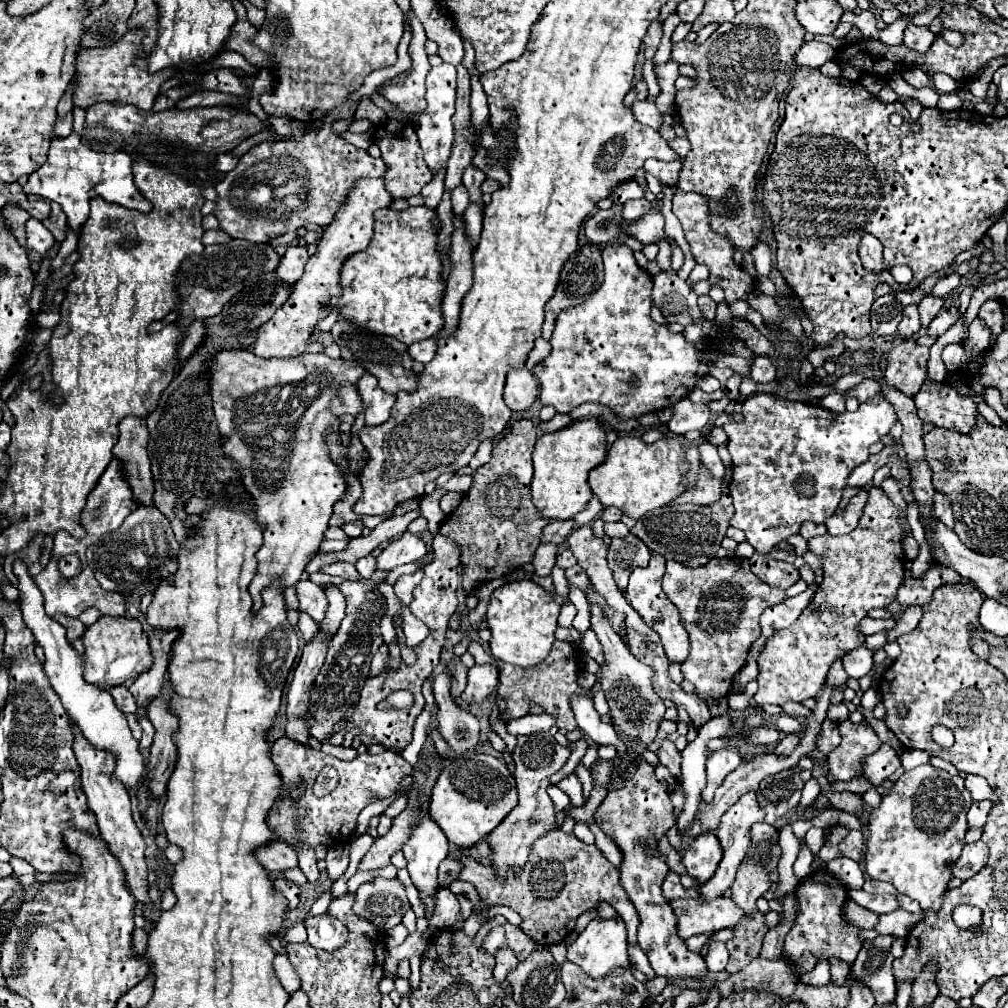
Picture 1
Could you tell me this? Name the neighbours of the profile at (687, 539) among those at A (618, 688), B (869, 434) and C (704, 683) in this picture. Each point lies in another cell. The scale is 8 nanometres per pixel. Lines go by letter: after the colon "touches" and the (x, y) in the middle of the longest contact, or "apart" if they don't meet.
A: apart
B: touches (732, 504)
C: touches (691, 565)

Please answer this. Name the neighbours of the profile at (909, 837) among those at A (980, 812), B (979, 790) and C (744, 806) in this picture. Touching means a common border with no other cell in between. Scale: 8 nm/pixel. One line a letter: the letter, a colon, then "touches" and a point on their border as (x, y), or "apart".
A: touches (966, 813)
B: touches (967, 790)
C: apart

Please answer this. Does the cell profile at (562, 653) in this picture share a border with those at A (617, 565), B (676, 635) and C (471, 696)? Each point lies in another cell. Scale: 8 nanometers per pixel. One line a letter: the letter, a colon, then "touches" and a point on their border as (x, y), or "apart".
A: apart
B: apart
C: touches (497, 672)

